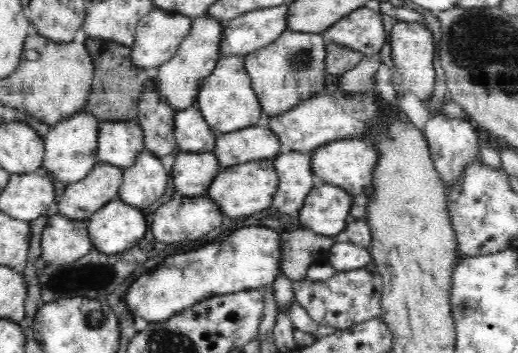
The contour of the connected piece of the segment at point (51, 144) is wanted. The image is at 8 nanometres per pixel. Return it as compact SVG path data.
M78 109L64 120L49 128L45 135L45 156L42 167L50 172L56 182L66 182L66 186L84 180L99 162L99 124L100 119L87 109Z

